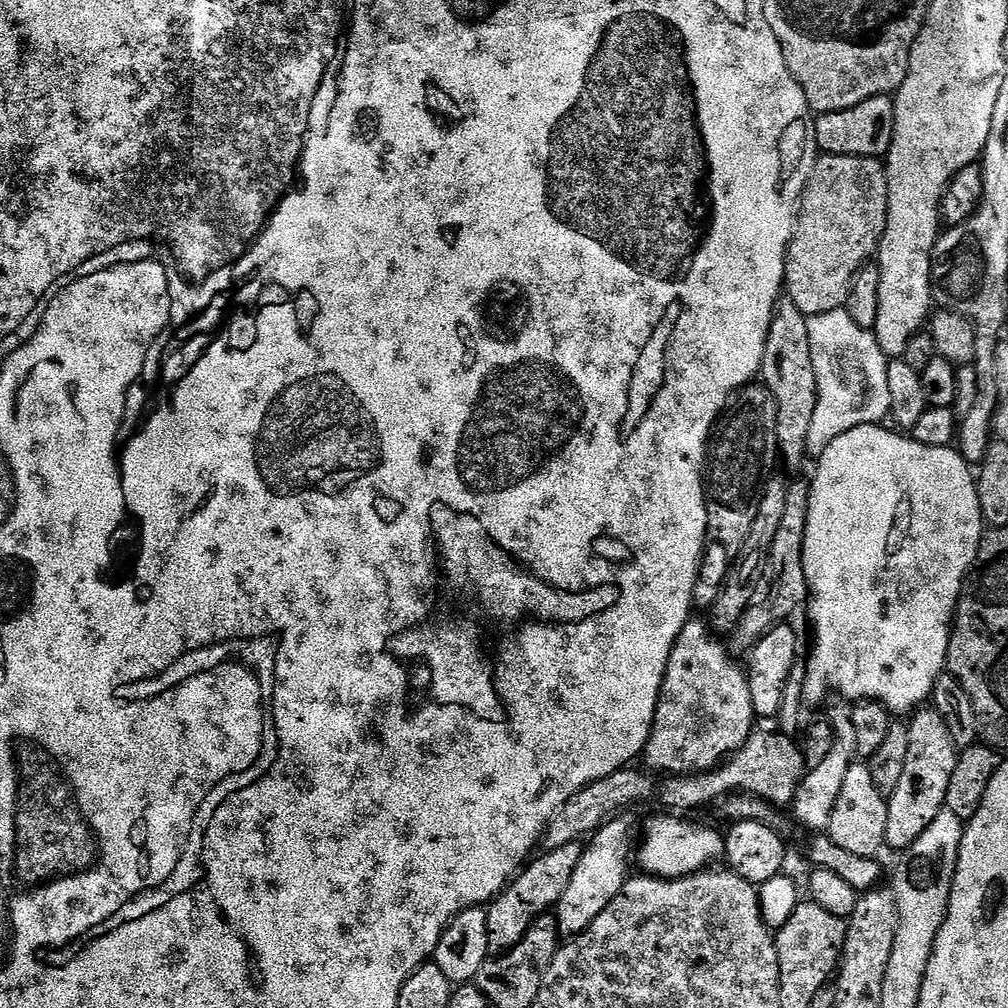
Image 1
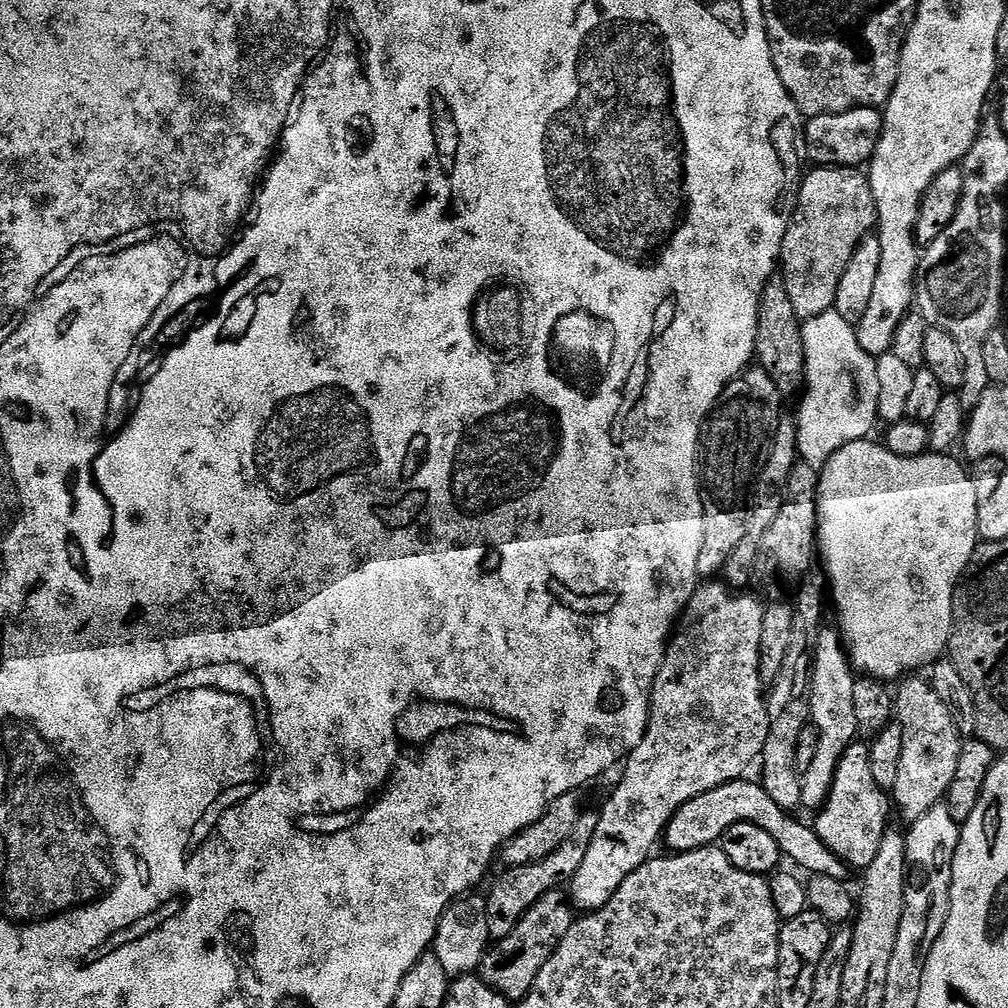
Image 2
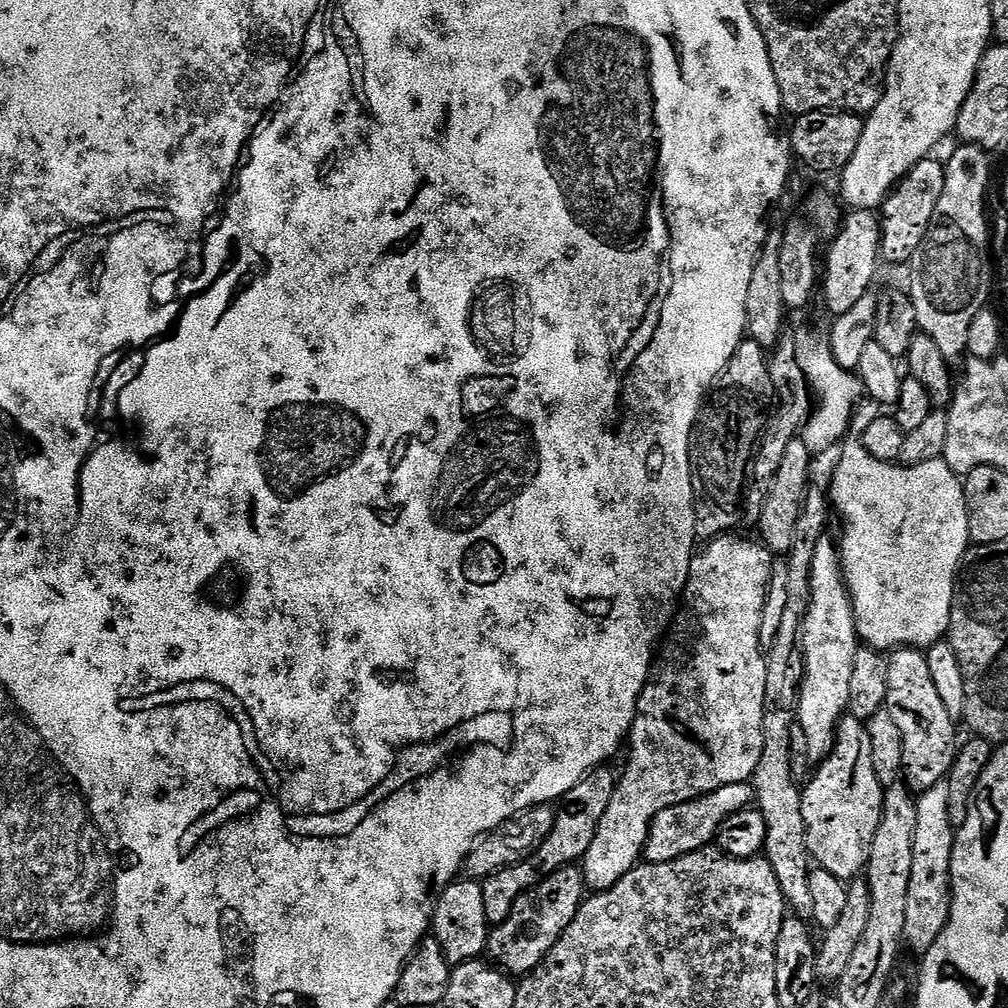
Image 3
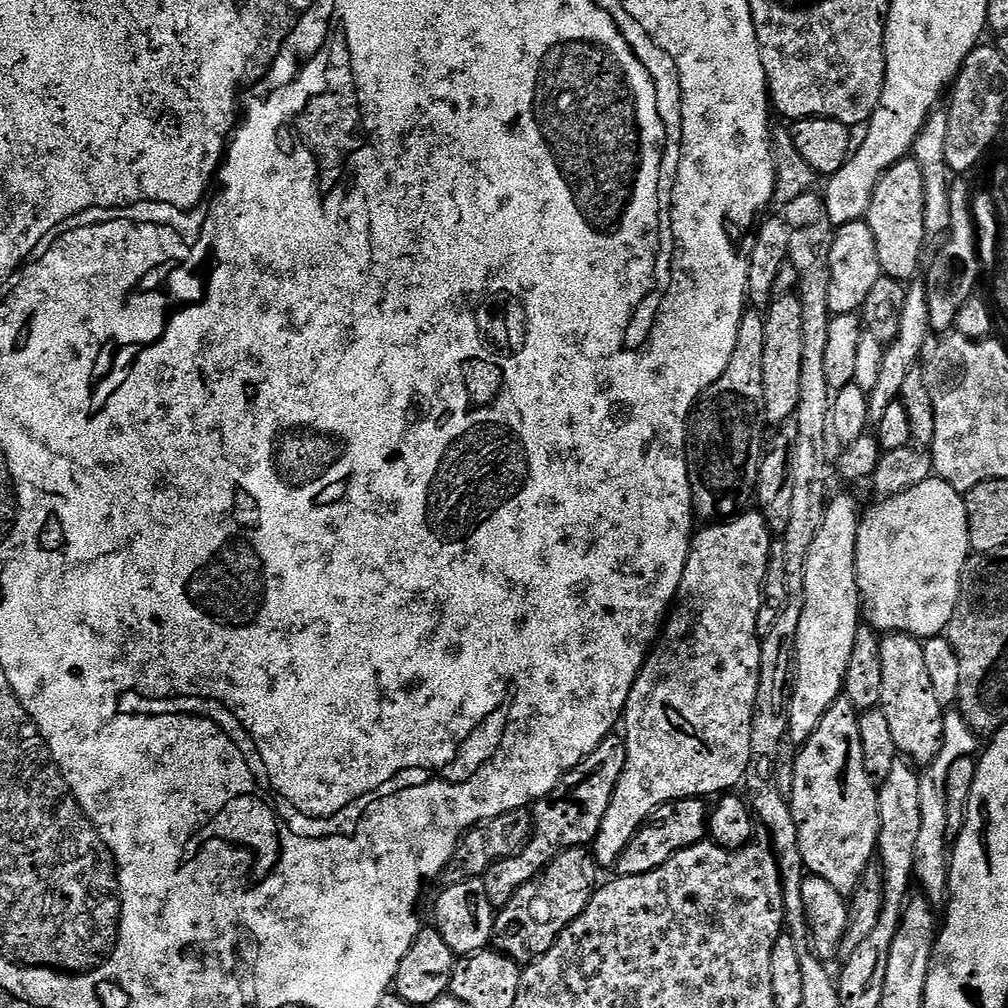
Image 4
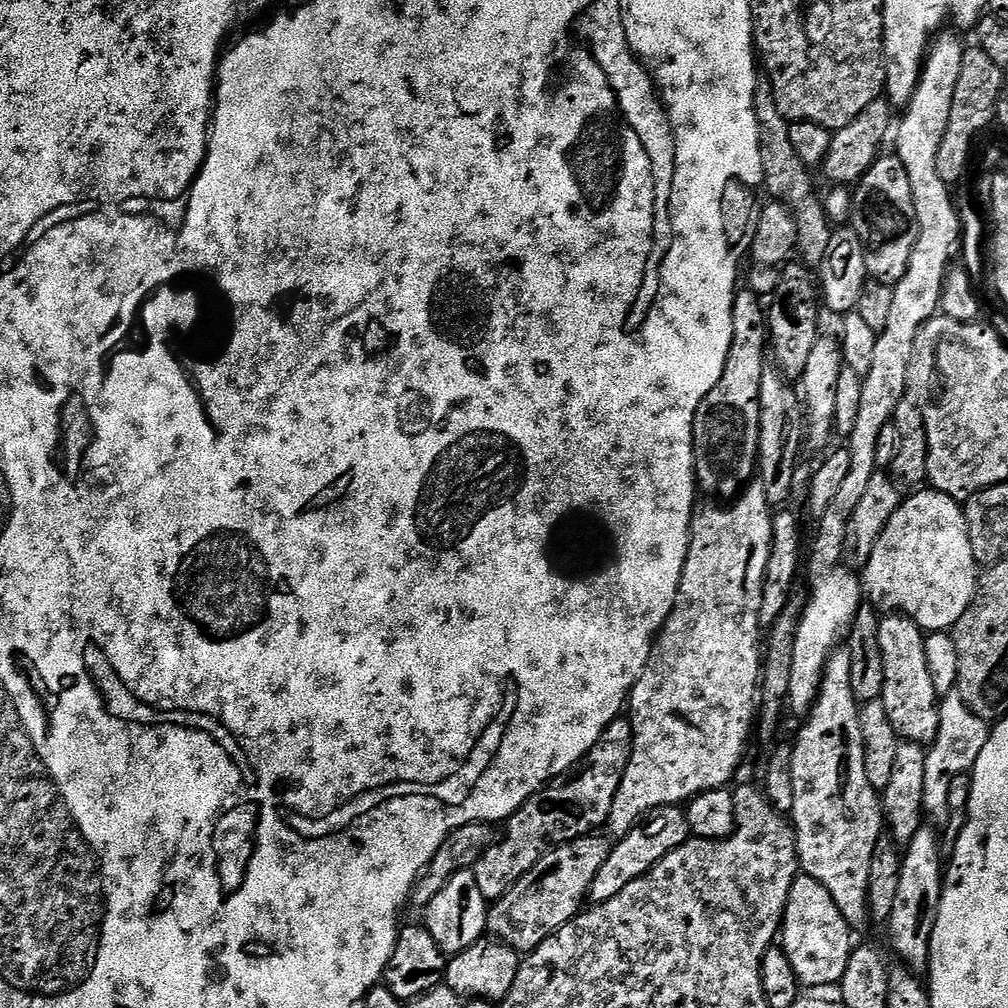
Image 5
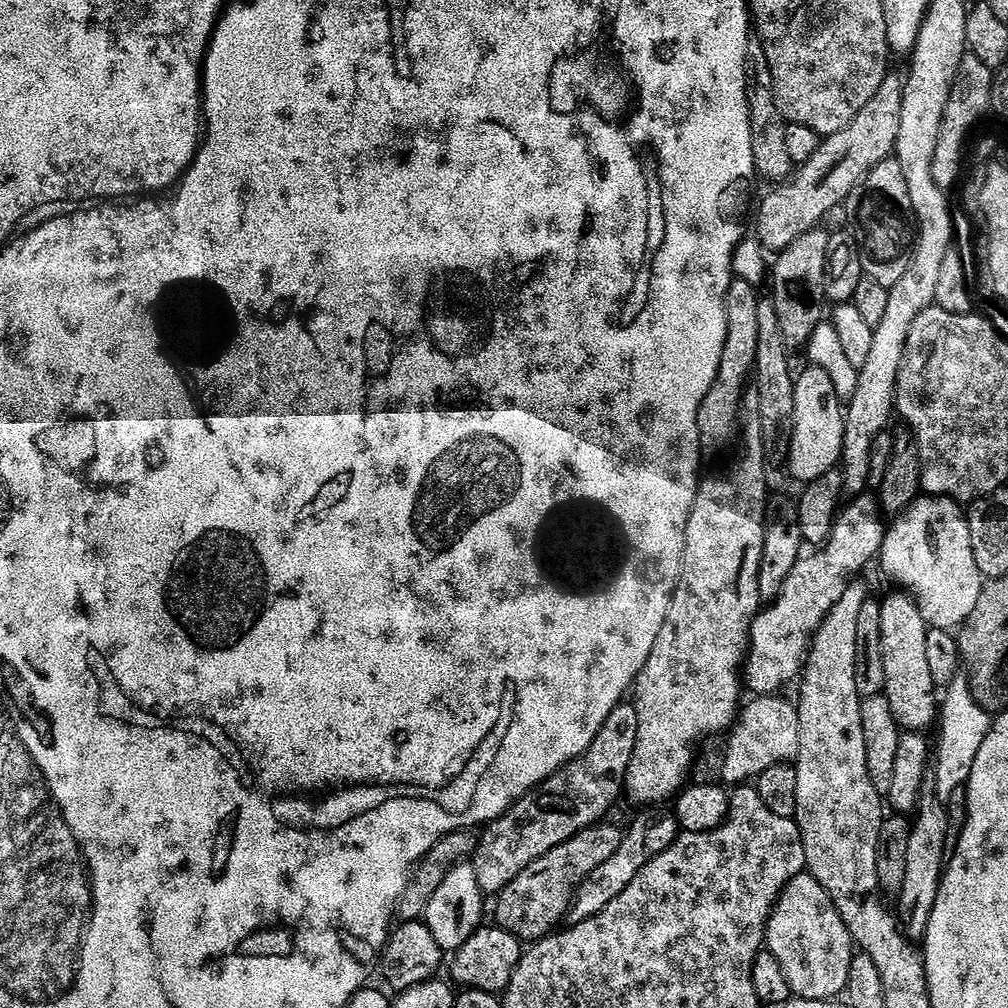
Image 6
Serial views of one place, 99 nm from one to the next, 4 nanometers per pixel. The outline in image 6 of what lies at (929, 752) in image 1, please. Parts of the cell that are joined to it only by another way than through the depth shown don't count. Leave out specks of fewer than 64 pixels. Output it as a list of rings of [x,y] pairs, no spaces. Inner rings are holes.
[[[896,590],[893,596],[880,600],[882,610],[882,662],[886,670],[886,682],[883,695],[890,702],[896,725],[905,732],[924,732],[935,725],[938,720],[938,687],[930,674],[926,659],[926,640],[929,632],[928,623],[922,618],[920,606],[907,591]]]

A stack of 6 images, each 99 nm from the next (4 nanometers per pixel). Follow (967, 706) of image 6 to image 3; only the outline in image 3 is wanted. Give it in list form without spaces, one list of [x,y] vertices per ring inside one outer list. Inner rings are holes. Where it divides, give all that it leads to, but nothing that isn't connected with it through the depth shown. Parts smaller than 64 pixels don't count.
[[[947,783],[936,784],[916,800],[918,826],[914,830],[914,870],[910,870],[910,894],[906,896],[906,922],[903,943],[917,954],[934,946],[946,926],[952,909],[952,847],[956,832],[950,816]]]

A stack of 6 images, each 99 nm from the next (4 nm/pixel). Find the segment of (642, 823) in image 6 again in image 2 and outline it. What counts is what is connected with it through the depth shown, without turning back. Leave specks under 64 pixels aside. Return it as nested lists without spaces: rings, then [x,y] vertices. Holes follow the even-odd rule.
[[[748,779],[731,780],[730,783],[718,786],[682,805],[664,829],[663,843],[668,843],[672,847],[669,849],[676,854],[692,852],[696,848],[715,845],[724,837],[726,830],[730,830],[735,824],[753,824],[762,826],[762,830],[766,830],[766,834],[770,834],[770,838],[778,842],[781,857],[788,859],[789,856],[798,867],[805,868],[808,874],[847,881],[849,865],[840,860],[838,854],[834,854],[834,850],[830,850],[826,842],[822,842],[822,838],[818,838],[815,827],[811,823],[803,824],[802,821],[795,820],[797,817],[793,813],[782,810],[782,806],[778,806],[778,802],[774,802],[774,798],[766,794],[763,783],[756,781],[755,784]]]

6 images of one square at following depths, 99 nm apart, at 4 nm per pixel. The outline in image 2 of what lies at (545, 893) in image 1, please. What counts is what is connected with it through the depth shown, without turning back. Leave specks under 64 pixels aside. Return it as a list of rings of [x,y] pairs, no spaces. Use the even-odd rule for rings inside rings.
[[[585,811],[576,824],[574,834],[554,850],[544,860],[536,864],[527,864],[521,868],[509,867],[505,876],[496,880],[496,885],[486,892],[486,926],[489,937],[493,941],[504,940],[518,926],[518,922],[548,892],[557,891],[561,886],[567,885],[574,878],[578,866],[582,866],[582,858],[586,858],[586,850],[590,846],[590,838],[594,838],[594,830],[600,821],[595,811]]]

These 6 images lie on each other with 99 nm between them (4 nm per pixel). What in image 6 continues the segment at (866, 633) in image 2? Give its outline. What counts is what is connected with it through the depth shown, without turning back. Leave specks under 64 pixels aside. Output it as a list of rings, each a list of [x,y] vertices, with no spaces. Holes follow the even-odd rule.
[[[924,494],[891,523],[878,557],[885,574],[911,593],[929,629],[956,630],[967,624],[974,606],[978,606],[986,578],[974,562],[965,509],[947,496]]]

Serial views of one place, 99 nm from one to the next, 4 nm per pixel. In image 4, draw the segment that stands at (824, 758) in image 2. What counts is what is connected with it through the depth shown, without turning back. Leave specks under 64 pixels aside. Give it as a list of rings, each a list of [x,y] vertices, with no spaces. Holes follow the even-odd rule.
[[[833,495],[826,506],[826,514],[822,518],[822,526],[818,526],[818,534],[814,534],[814,543],[810,545],[810,551],[806,554],[806,590],[804,591],[804,609],[802,610],[802,622],[798,622],[798,638],[796,639],[796,667],[794,669],[794,683],[792,697],[790,698],[790,726],[788,727],[788,739],[797,746],[802,746],[818,730],[818,722],[834,706],[836,700],[841,699],[844,691],[844,679],[846,670],[850,666],[850,653],[854,651],[854,634],[858,634],[862,623],[862,605],[860,603],[860,587],[856,577],[856,547],[858,546],[858,530],[860,529],[860,517],[862,507],[852,496]]]

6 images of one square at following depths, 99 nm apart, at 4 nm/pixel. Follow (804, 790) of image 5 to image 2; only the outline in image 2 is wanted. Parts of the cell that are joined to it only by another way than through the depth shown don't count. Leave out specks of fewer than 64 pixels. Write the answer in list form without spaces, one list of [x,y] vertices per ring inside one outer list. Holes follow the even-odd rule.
[[[853,742],[844,752],[828,801],[819,809],[817,816],[820,817],[814,820],[818,838],[822,838],[822,842],[826,842],[826,846],[834,850],[840,860],[857,870],[868,868],[870,862],[874,862],[874,854],[878,854],[878,846],[890,827],[889,793],[874,782],[868,761],[869,745],[860,743],[864,742]]]

